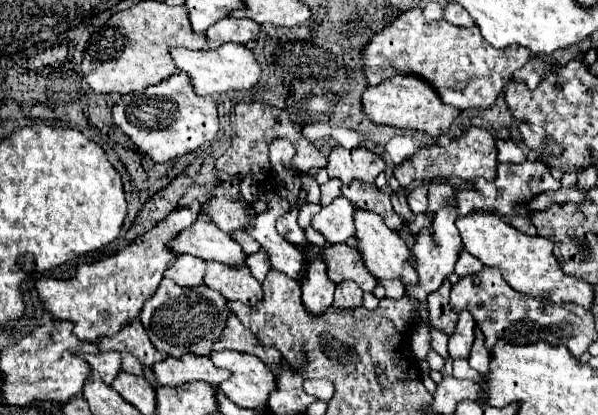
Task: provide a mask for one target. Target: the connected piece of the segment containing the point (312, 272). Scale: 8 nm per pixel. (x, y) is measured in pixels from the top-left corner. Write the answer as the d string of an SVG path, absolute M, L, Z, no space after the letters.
M320 256L310 258L306 274L302 278L302 304L306 306L306 312L314 312L314 316L328 310L334 298L336 284L328 280L326 266Z

